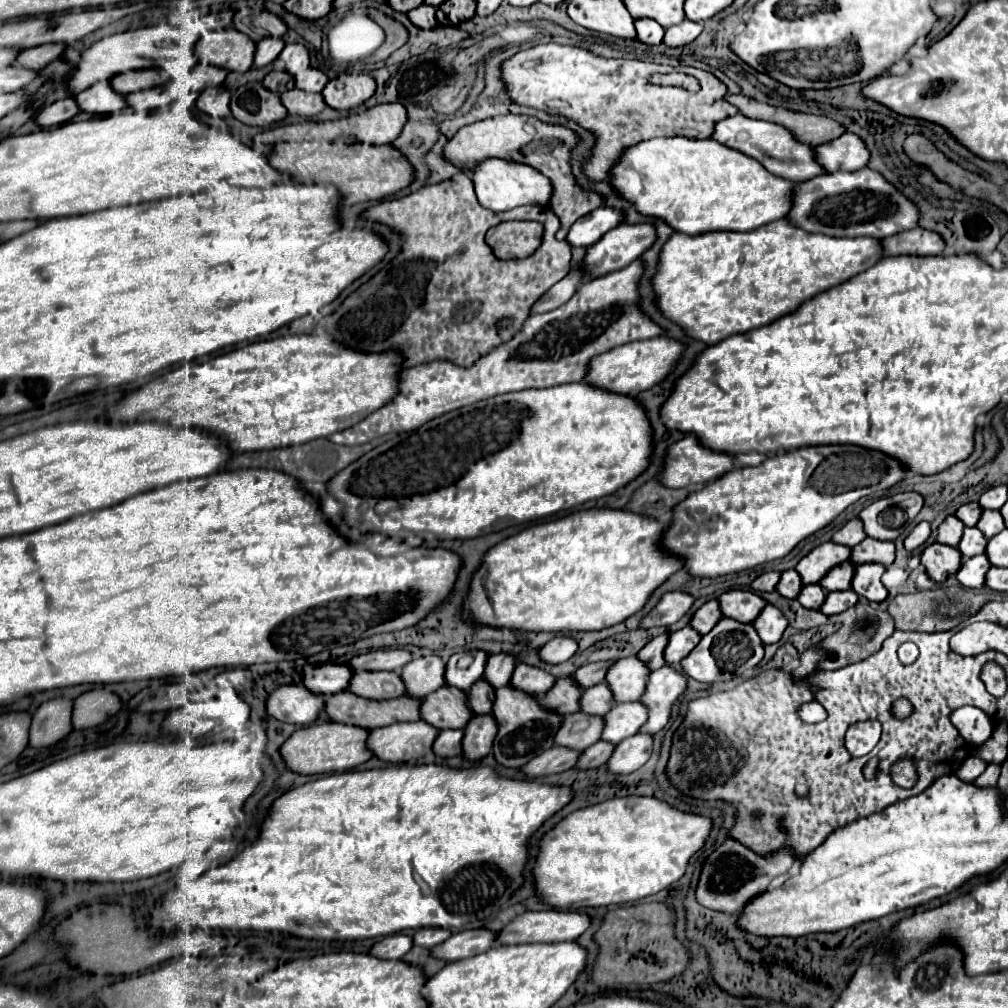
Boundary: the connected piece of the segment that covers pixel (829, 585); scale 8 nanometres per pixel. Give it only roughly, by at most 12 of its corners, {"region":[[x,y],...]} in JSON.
{"region":[[842,562],[818,582],[826,592],[852,586],[854,564]]}

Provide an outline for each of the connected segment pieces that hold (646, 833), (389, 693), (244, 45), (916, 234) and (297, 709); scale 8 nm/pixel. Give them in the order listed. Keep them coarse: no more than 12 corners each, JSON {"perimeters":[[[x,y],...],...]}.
{"perimeters":[[[646,796],[562,818],[538,842],[554,910],[652,896],[710,818]],[[354,672],[346,690],[360,698],[404,694],[396,672]],[[226,28],[200,36],[202,64],[246,72],[256,44]],[[916,228],[880,240],[884,256],[936,256],[944,240]],[[280,686],[266,698],[268,716],[308,726],[324,698],[304,686]]]}

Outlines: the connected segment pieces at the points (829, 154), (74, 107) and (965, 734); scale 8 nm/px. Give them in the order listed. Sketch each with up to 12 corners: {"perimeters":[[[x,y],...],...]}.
{"perimeters":[[[856,134],[814,146],[824,172],[860,170],[870,152]],[[64,98],[46,106],[36,122],[52,128],[78,114],[74,98]],[[980,708],[952,712],[964,742],[984,742],[992,720]]]}

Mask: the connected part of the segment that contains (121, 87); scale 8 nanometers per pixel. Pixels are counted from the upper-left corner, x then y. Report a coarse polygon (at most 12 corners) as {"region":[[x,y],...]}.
{"region":[[158,68],[124,72],[112,88],[126,96],[164,84]]}

